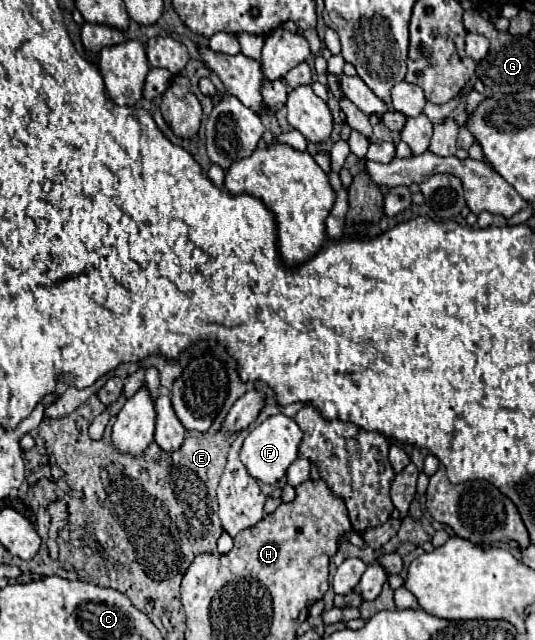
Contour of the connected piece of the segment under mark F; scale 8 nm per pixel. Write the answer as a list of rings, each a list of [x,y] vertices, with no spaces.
[[[282,413],[272,415],[248,433],[248,437],[244,439],[242,451],[240,451],[240,459],[254,479],[274,485],[280,477],[286,475],[286,469],[290,467],[290,463],[294,463],[298,459],[300,437],[302,437],[302,433],[294,419],[290,419]]]

